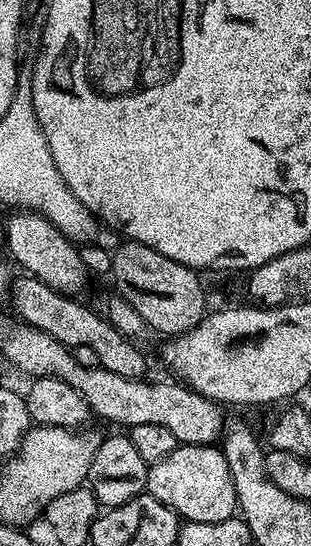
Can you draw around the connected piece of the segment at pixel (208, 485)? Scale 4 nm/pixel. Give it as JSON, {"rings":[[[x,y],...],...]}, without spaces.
{"rings":[[[178,445],[165,459],[148,468],[145,489],[183,521],[221,523],[221,519],[236,516],[239,508],[229,463],[225,463],[222,448],[215,445]]]}

